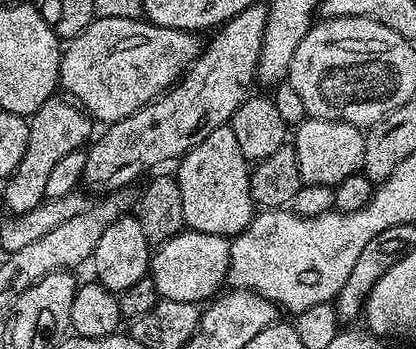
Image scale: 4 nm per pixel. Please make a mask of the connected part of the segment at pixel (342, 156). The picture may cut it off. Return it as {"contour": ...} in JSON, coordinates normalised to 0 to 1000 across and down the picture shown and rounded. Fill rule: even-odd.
{"contour":[[[740,332],[731,347],[709,352],[707,415],[724,524],[803,539],[832,516],[832,504],[868,496],[875,473],[875,387],[877,375],[868,364],[813,344]]]}

